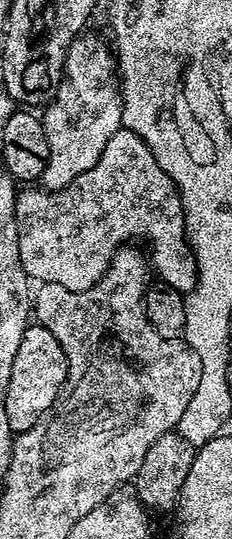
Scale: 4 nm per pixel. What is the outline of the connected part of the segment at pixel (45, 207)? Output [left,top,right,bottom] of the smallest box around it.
[16,129,196,292]

